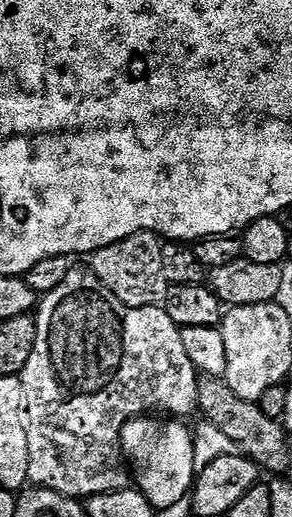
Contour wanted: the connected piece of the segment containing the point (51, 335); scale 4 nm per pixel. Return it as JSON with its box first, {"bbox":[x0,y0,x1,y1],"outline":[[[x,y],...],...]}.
{"bbox":[18,270,200,501],"outline":[[[69,270],[68,276],[58,289],[54,289],[50,294],[43,296],[39,300],[34,312],[36,320],[36,336],[34,337],[34,347],[30,349],[30,355],[26,365],[20,370],[18,376],[20,388],[24,394],[24,405],[22,414],[24,416],[24,427],[26,431],[26,441],[29,443],[29,463],[28,480],[29,484],[45,491],[56,491],[66,499],[77,501],[87,501],[93,499],[95,495],[105,495],[111,491],[126,491],[130,487],[130,471],[122,462],[122,452],[120,449],[120,430],[127,425],[131,419],[137,417],[148,417],[155,413],[160,417],[184,417],[197,410],[197,399],[200,381],[196,367],[186,357],[182,349],[182,337],[180,328],[167,316],[163,306],[154,307],[126,307],[121,309],[114,305],[111,298],[106,297],[103,290],[97,289],[98,284],[87,270]]]}

